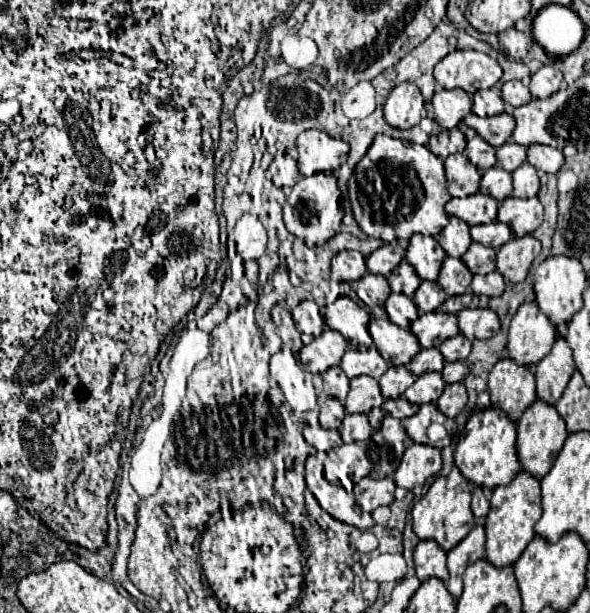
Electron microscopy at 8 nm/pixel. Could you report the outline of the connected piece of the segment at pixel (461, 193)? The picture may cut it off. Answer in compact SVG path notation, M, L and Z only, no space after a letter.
M463 154L447 156L445 176L447 176L447 190L451 196L465 198L479 192L481 172Z

